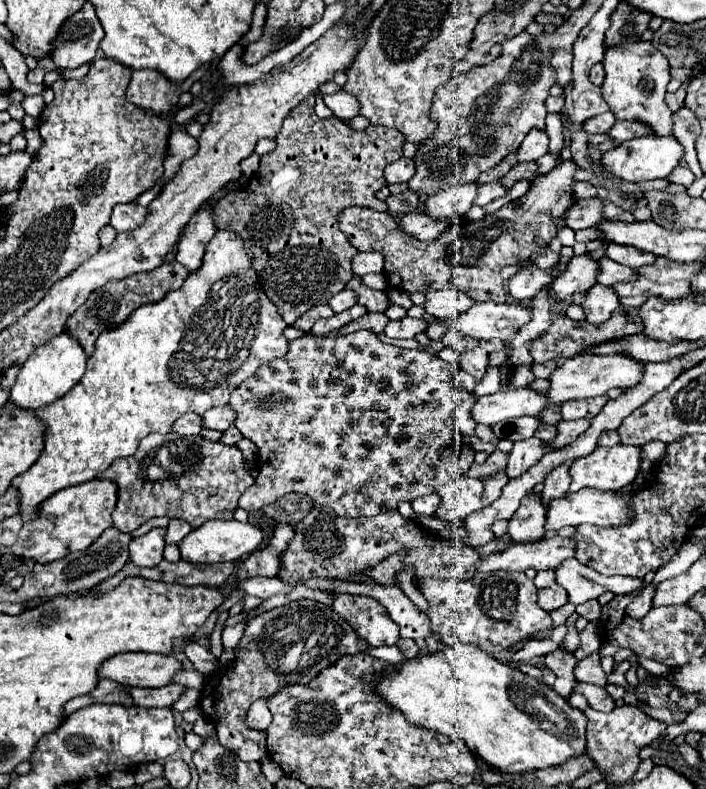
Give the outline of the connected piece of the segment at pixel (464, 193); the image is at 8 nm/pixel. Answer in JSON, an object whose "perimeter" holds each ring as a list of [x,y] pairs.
{"perimeter":[[[467,183],[467,185],[451,185],[435,195],[427,197],[425,201],[425,215],[435,219],[435,221],[445,221],[451,217],[461,217],[469,211],[475,199],[475,187],[477,183]]]}

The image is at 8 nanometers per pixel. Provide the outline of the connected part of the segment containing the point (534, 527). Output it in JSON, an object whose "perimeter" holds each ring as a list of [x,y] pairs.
{"perimeter":[[[527,493],[515,511],[515,515],[509,519],[509,535],[517,543],[527,543],[527,541],[539,541],[545,537],[543,529],[543,517],[545,509],[541,503],[539,493]]]}

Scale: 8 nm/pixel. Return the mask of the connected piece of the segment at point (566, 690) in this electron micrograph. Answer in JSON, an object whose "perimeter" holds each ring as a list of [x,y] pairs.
{"perimeter":[[[557,649],[557,651],[545,655],[545,665],[557,675],[557,681],[555,681],[553,689],[561,697],[569,699],[571,693],[573,693],[573,687],[577,683],[577,679],[575,679],[575,665],[577,665],[575,655],[567,653],[565,649]]]}

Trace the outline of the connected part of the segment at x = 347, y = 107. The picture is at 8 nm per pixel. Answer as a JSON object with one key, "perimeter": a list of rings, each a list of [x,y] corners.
{"perimeter":[[[339,91],[335,95],[325,95],[323,101],[333,111],[333,115],[343,119],[343,121],[353,119],[353,117],[359,115],[359,101],[345,91]]]}

